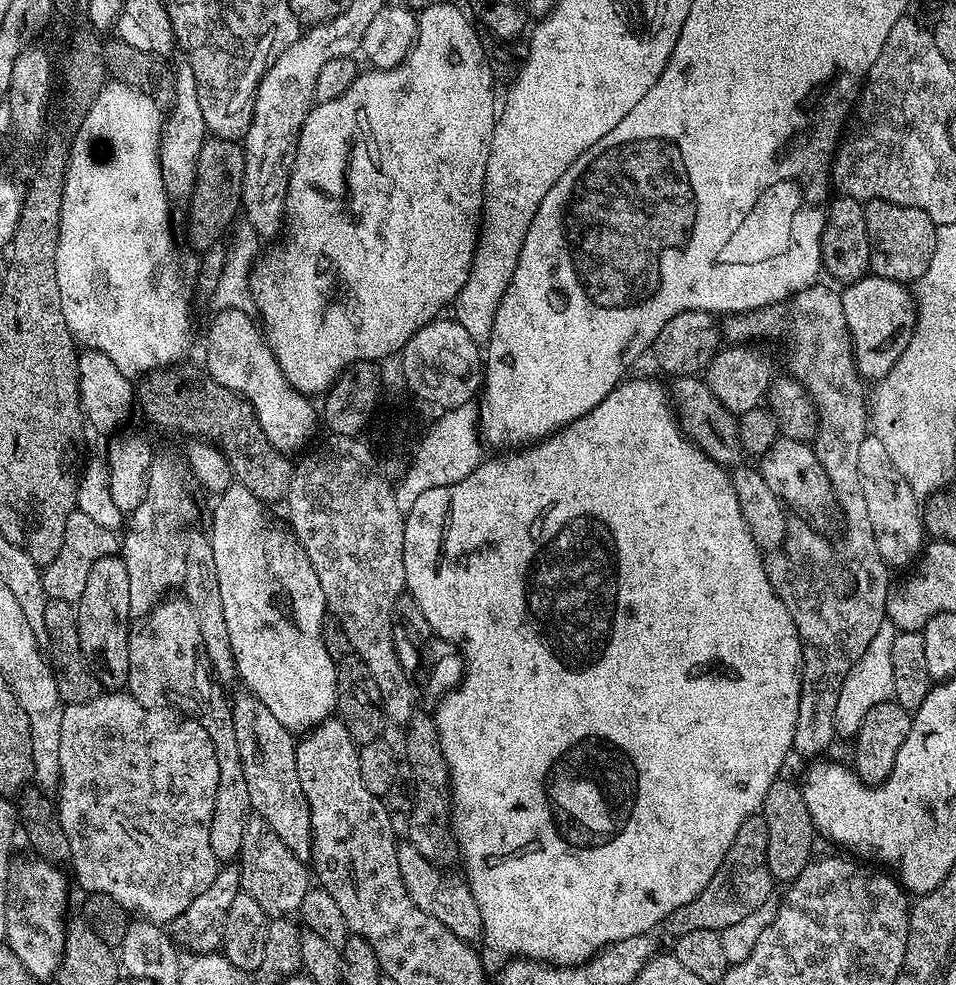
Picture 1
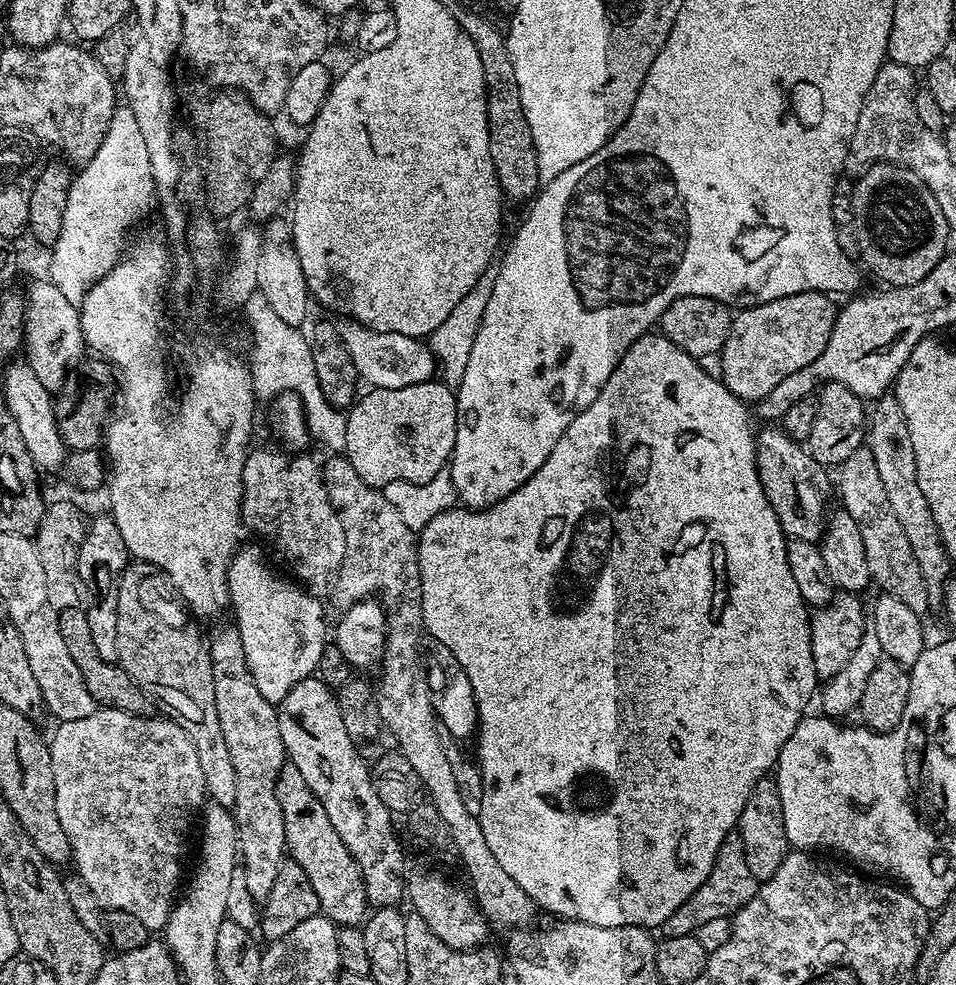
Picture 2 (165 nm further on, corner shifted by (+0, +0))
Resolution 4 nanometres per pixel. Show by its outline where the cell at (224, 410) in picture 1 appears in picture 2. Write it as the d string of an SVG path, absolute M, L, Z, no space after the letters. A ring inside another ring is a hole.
M103 358L92 359L96 360L85 359L75 365L74 371L65 379L63 388L59 389L54 400L56 425L64 439L65 449L72 452L101 447L118 395L118 376L113 365Z

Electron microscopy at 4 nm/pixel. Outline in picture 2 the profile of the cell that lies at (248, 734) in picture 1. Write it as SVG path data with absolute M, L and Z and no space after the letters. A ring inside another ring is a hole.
M290 762L285 763L278 774L276 789L278 806L282 806L282 818L286 822L287 855L306 870L306 878L310 878L310 886L314 886L314 894L318 894L321 913L337 926L359 925L370 912L364 879L358 862L350 850L346 850L342 838L338 838L338 830L334 830L326 810L322 810L322 802L314 790L306 786L306 778L298 774L298 766Z

